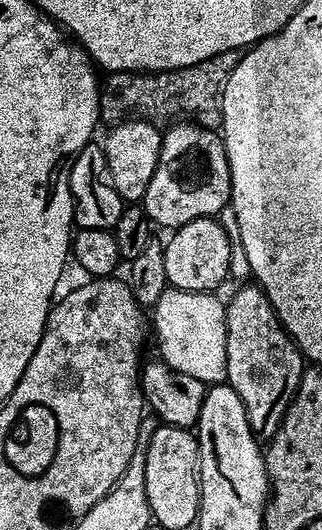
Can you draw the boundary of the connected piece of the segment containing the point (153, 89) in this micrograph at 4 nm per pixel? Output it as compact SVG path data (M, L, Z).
M232 50L225 54L217 54L213 58L205 58L205 62L197 62L193 66L185 66L168 72L113 72L102 77L99 85L99 118L100 121L114 126L125 120L147 120L156 126L167 126L180 118L193 118L194 123L210 125L210 120L218 121L219 101L223 91L223 83L229 78L233 66L238 62L240 53Z

